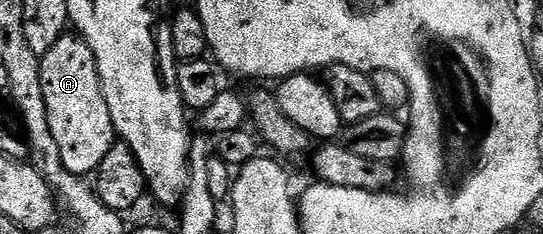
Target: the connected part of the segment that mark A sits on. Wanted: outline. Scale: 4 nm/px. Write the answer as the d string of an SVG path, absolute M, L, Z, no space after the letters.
M68 33L39 60L41 93L45 93L45 109L49 113L49 129L65 169L80 177L96 174L105 161L105 153L117 142L113 117L105 101L103 82L97 69L93 49L78 34Z

